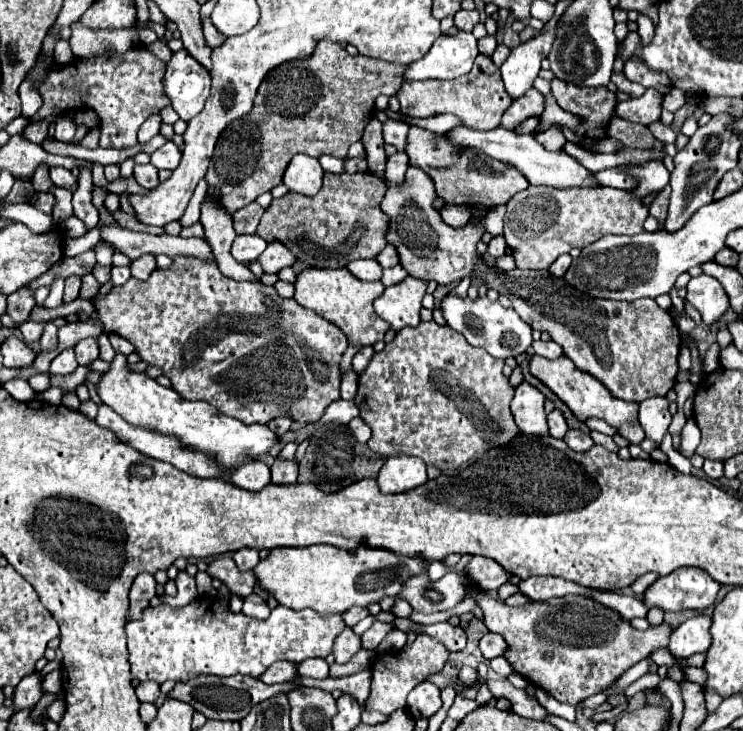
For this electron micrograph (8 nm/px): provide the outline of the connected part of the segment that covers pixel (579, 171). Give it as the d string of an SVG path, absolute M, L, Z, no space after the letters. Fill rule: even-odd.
M457 125L451 131L447 131L443 137L447 137L447 141L451 141L451 145L457 145L457 149L479 149L497 161L513 165L515 169L519 169L519 173L523 173L527 177L529 185L547 185L547 187L557 187L557 189L597 187L591 171L587 171L579 161L575 161L567 153L547 151L533 139L533 135L517 135L515 131L507 131L503 127L491 129L491 131L477 131L477 129Z

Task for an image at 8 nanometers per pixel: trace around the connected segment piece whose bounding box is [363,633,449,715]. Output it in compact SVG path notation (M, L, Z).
M419 635L415 639L413 645L405 647L403 651L399 653L385 653L385 655L377 655L375 661L373 661L373 667L371 667L371 673L373 673L373 679L371 679L371 693L365 701L365 711L379 711L379 713L385 713L385 715L391 715L395 709L401 709L405 707L405 701L407 701L407 695L409 691L425 681L431 673L437 673L443 669L445 661L449 657L449 651L439 643L435 641L433 637L429 635Z

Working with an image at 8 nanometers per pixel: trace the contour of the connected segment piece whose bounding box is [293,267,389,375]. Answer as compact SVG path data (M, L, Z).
M307 267L297 275L295 285L295 301L307 309L313 309L323 319L335 323L349 339L349 347L341 357L341 375L351 373L351 359L357 353L357 349L365 345L373 345L377 341L383 341L383 335L387 333L389 325L377 317L373 311L373 301L385 291L385 285L381 281L365 283L359 281L347 267L343 269L313 269Z

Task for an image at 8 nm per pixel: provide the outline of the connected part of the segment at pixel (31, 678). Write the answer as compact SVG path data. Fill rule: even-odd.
M31 673L21 679L21 683L15 687L13 693L13 711L23 711L35 707L35 703L41 699L41 677L37 673Z

